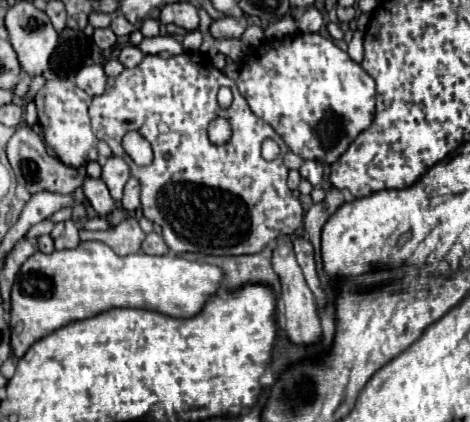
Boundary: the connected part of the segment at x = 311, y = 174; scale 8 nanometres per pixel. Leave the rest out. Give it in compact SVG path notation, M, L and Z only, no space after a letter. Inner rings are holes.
M304 162L302 168L300 168L300 174L302 178L306 178L312 186L318 186L324 178L324 168L320 162Z

